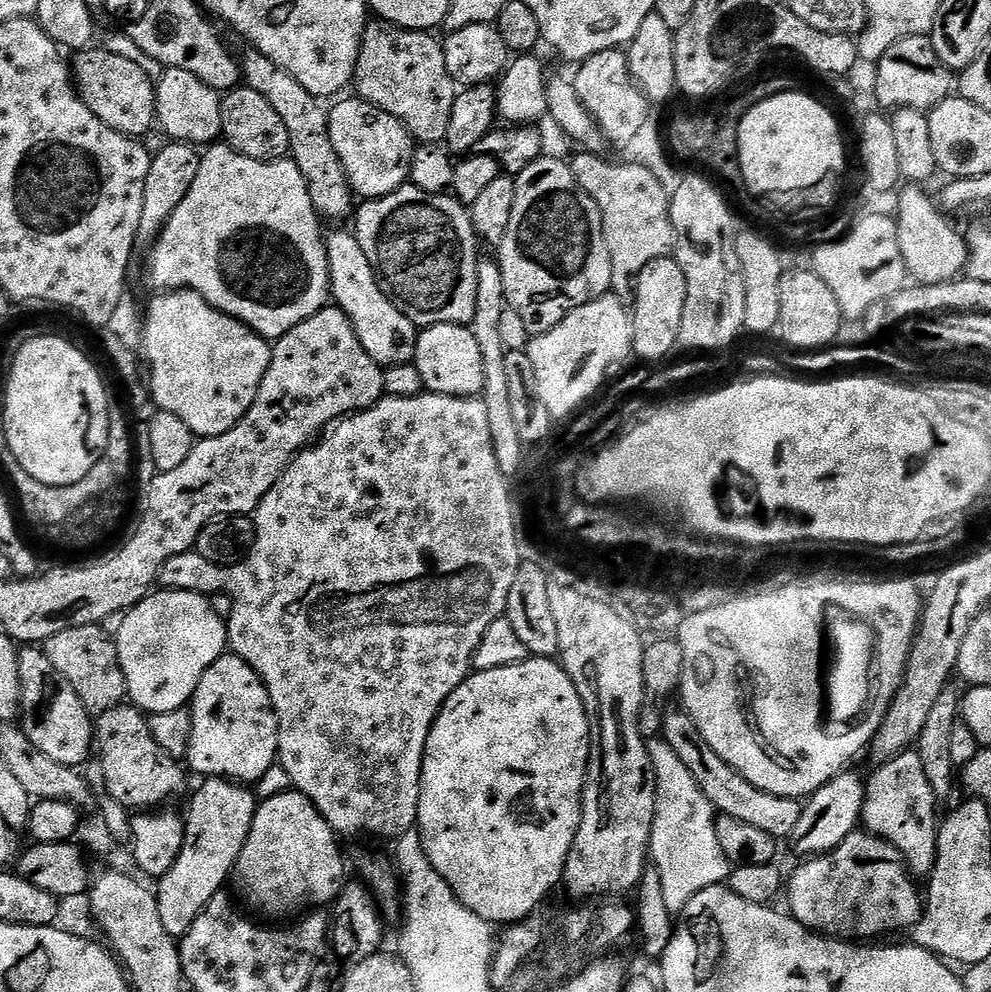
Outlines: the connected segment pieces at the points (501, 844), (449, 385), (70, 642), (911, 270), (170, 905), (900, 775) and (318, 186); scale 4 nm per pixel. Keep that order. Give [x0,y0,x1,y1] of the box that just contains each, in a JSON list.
[[416,658,591,926],[415,324,484,397],[42,624,128,714],[894,186,968,284],[155,778,258,938],[863,750,938,877],[239,47,354,220]]

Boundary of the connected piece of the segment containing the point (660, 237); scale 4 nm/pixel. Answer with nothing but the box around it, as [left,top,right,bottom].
[571,150,676,298]

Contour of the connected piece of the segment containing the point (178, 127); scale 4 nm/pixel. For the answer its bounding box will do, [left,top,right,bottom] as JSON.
[156,68,222,146]

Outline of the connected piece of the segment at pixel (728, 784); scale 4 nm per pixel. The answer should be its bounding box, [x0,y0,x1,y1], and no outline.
[662,710,801,842]

